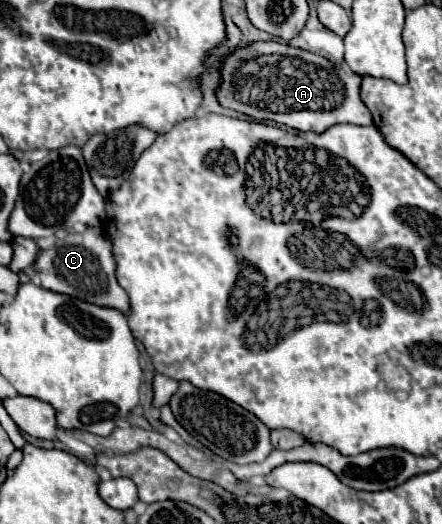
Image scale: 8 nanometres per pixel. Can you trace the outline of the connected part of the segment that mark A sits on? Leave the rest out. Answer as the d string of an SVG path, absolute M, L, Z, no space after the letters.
M264 41L242 47L224 61L218 101L258 121L276 121L298 131L324 133L338 123L372 125L372 115L360 99L360 83L360 75L348 75L342 67L320 55Z

